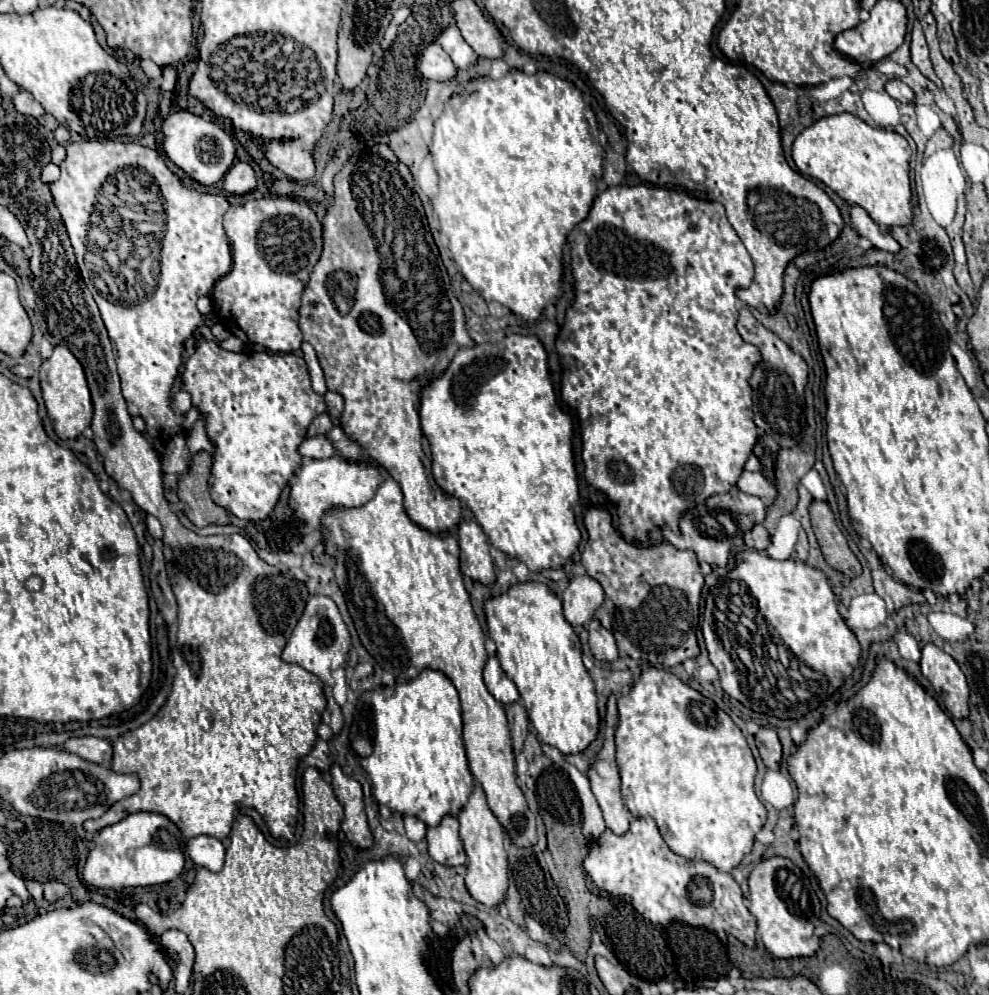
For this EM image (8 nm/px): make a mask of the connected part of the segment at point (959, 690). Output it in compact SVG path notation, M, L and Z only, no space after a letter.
M928 643L922 647L920 667L922 675L930 681L938 697L944 701L948 713L956 719L966 719L970 691L958 663L948 653Z

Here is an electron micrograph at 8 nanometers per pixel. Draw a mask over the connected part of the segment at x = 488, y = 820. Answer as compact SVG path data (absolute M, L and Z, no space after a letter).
M480 785L474 787L468 803L462 807L460 815L460 837L468 855L468 875L466 875L466 887L470 891L470 895L486 905L486 907L494 907L504 899L504 891L508 887L506 881L506 871L508 871L508 861L506 861L506 849L504 849L504 839L502 839L502 829L500 823L496 821L496 815L492 813L492 809L488 809L484 791L480 789Z

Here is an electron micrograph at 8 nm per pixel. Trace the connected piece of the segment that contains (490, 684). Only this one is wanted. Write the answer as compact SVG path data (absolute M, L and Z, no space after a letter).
M492 655L484 667L484 681L488 691L502 703L516 703L520 701L518 689L516 685L504 675L504 671L500 669L500 663L496 659L496 655Z

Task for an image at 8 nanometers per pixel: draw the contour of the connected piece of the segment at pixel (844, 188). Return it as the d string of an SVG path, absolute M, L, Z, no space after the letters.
M852 113L830 115L818 119L796 137L792 159L802 175L824 183L846 203L860 205L878 225L896 227L910 223L910 145L902 135L870 127Z

